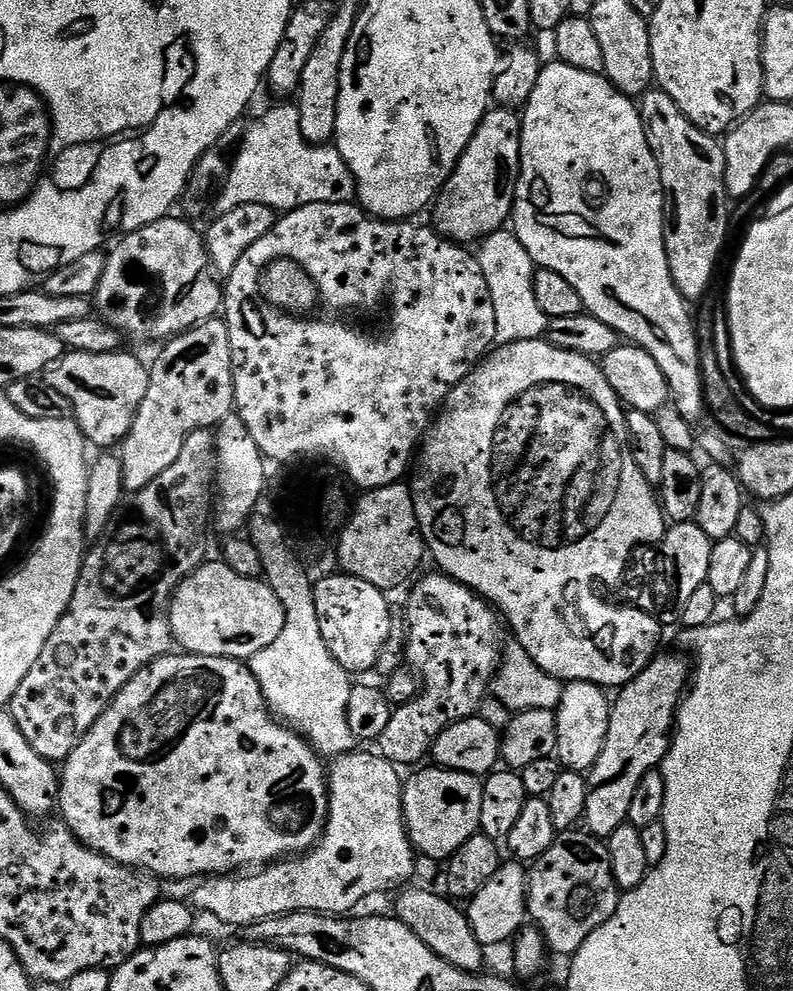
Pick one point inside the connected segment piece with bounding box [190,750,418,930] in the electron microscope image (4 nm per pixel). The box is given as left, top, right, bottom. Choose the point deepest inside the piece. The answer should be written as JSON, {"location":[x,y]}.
{"location":[365,848]}

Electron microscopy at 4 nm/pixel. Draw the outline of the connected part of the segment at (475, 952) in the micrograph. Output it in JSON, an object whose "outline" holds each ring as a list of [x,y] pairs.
{"outline":[[[405,887],[399,893],[401,896],[397,898],[396,909],[394,909],[396,919],[405,924],[414,934],[418,934],[418,938],[422,938],[424,945],[434,955],[443,958],[447,964],[453,964],[463,972],[479,973],[483,969],[481,966],[484,962],[484,946],[478,942],[467,915],[461,909],[459,912],[456,909],[459,907],[451,899],[443,895],[435,896],[424,888],[412,887]]]}

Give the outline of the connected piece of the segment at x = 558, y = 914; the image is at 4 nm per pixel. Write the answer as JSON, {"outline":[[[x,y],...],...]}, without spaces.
{"outline":[[[584,830],[562,832],[531,868],[527,873],[527,915],[553,953],[571,958],[620,905],[622,888],[612,873],[607,843]]]}

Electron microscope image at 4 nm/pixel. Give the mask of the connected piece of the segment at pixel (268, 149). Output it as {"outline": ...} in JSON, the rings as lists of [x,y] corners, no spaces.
{"outline":[[[284,102],[281,108],[272,108],[265,116],[260,116],[248,129],[243,129],[242,139],[235,149],[234,155],[230,160],[230,167],[228,170],[228,180],[224,184],[224,188],[220,191],[219,196],[214,201],[214,208],[217,213],[229,212],[238,206],[246,206],[247,204],[261,204],[262,206],[270,206],[277,213],[283,214],[286,212],[293,212],[296,208],[302,206],[310,206],[311,204],[350,204],[356,200],[356,179],[354,174],[350,174],[350,166],[346,166],[346,162],[342,158],[342,154],[335,146],[321,146],[319,144],[308,143],[307,138],[302,134],[300,129],[300,110],[295,103]]]}

